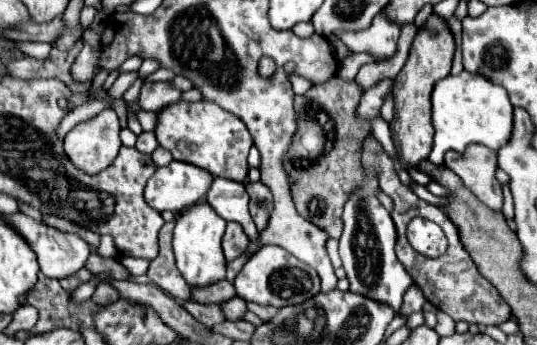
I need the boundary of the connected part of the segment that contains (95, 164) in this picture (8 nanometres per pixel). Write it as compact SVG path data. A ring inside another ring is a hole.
M107 108L67 133L63 141L65 155L85 173L101 173L115 161L121 149L119 131L121 125L117 113Z

